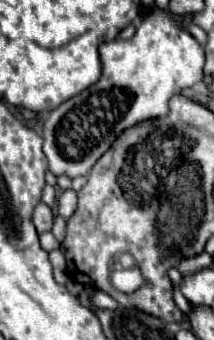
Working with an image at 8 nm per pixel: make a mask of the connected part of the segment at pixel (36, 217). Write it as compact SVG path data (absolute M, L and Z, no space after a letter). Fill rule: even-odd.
M39 203L33 209L33 225L35 225L37 233L51 231L51 227L53 227L53 211L45 203Z

